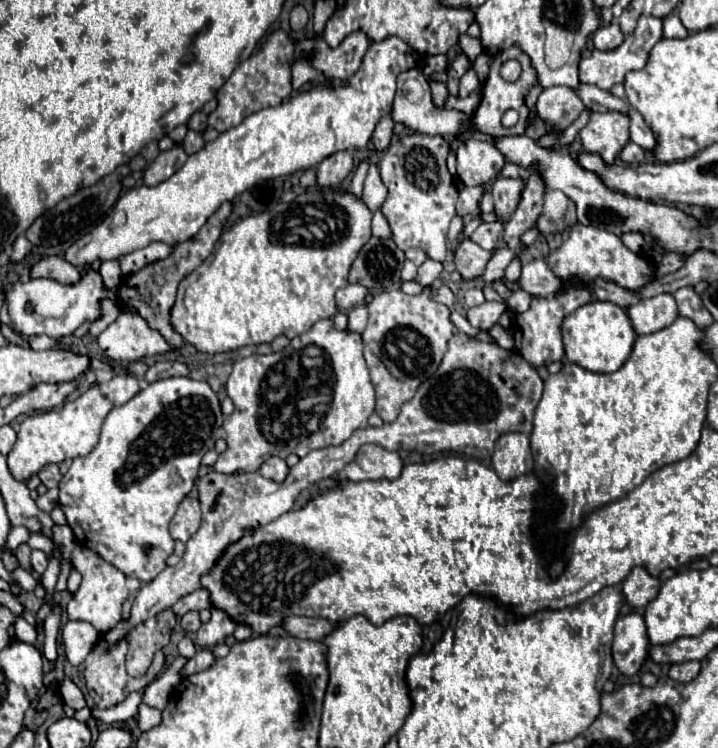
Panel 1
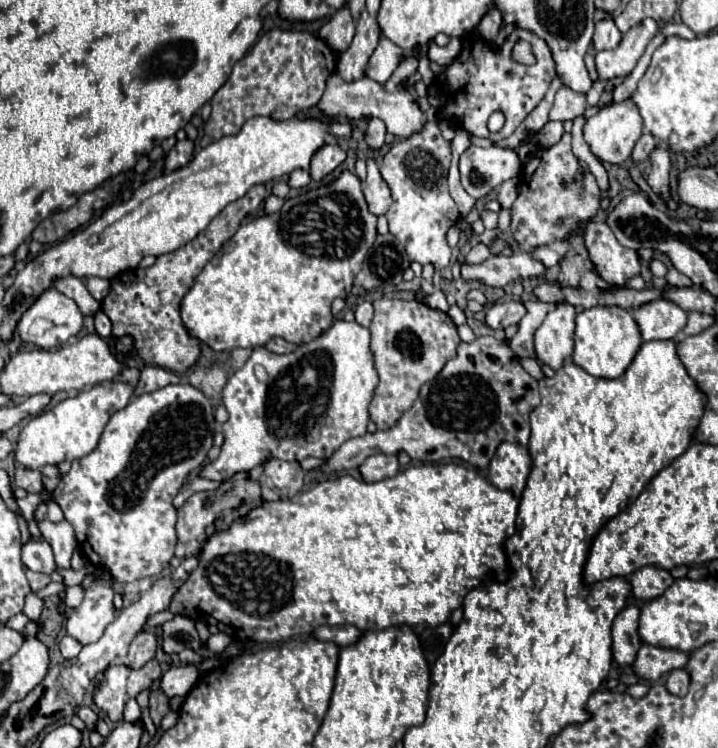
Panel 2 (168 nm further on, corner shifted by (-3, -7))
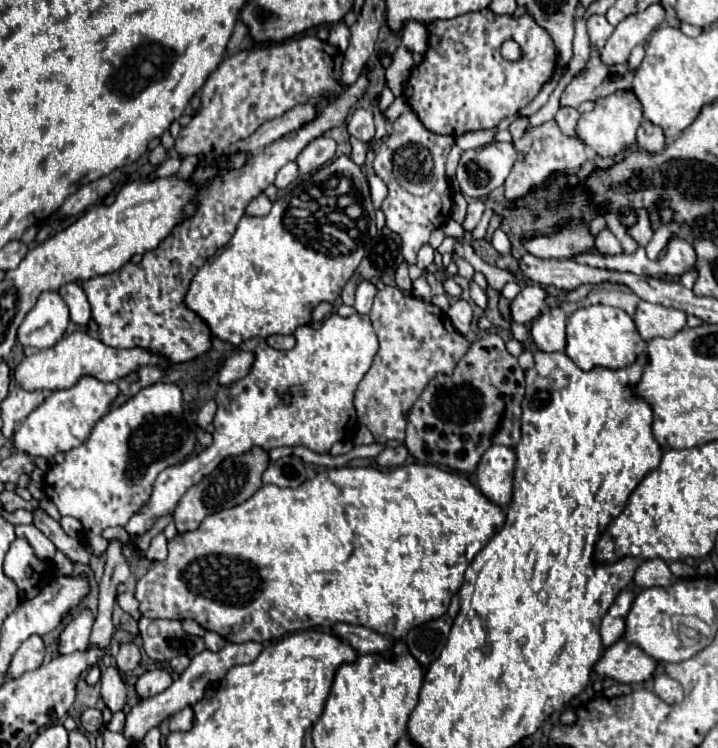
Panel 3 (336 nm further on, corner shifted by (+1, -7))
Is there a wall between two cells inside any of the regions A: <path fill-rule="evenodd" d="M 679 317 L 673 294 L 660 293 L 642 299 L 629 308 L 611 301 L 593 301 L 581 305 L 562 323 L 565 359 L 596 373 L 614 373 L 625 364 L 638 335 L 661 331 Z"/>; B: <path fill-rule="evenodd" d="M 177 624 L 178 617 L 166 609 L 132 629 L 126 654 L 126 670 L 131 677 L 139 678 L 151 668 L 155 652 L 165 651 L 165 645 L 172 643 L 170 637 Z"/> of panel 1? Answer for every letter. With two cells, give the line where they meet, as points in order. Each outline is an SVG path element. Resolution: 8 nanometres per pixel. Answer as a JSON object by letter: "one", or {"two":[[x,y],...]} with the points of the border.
{"A":{"two":[[626,308],[625,311],[632,329],[637,336]]},"B":"one"}

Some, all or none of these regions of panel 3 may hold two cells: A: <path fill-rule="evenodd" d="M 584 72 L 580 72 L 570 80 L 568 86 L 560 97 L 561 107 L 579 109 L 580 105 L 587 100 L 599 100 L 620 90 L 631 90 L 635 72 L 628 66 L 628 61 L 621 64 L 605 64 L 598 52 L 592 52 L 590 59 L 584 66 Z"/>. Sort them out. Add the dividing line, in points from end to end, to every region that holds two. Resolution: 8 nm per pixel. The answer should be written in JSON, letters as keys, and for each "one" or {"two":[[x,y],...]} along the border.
{"A":"one"}

